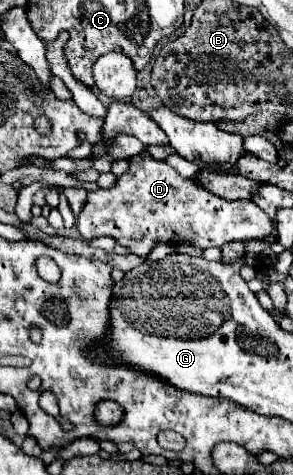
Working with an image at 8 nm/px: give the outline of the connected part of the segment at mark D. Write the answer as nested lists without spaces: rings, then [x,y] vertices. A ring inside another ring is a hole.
[[[148,152],[130,160],[130,170],[118,178],[116,186],[88,192],[76,228],[84,240],[112,236],[118,244],[142,258],[148,256],[156,242],[188,242],[206,250],[210,246],[224,246],[232,240],[266,240],[276,234],[270,216],[252,200],[228,202],[214,196],[204,188],[198,188],[190,178],[182,178],[164,160],[152,158]]]

